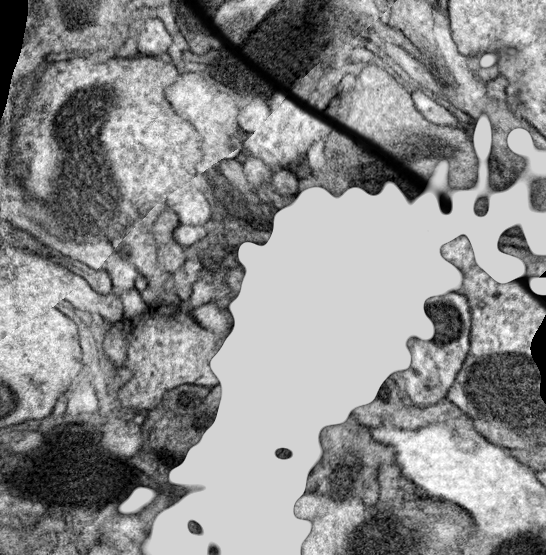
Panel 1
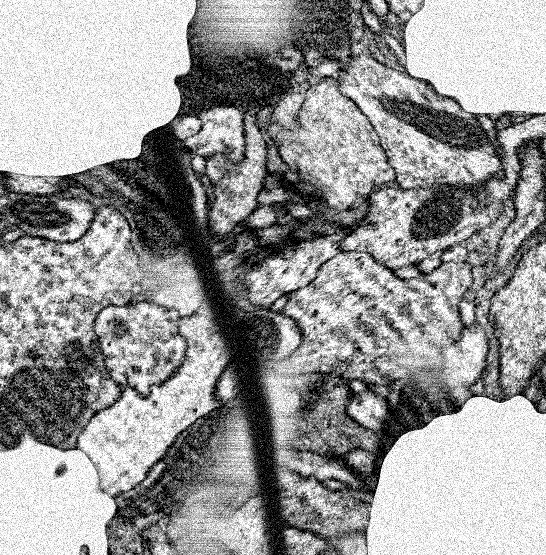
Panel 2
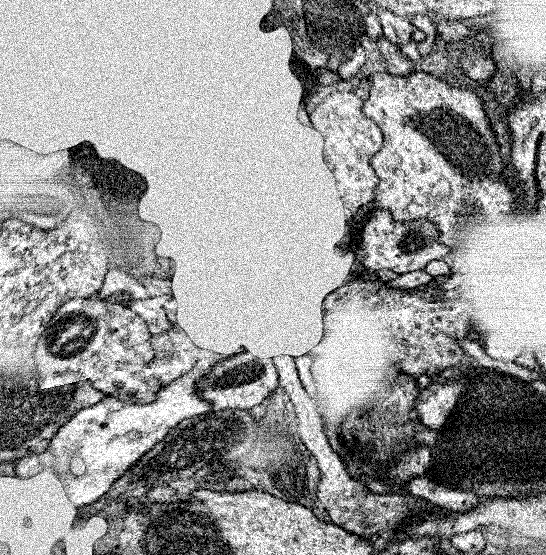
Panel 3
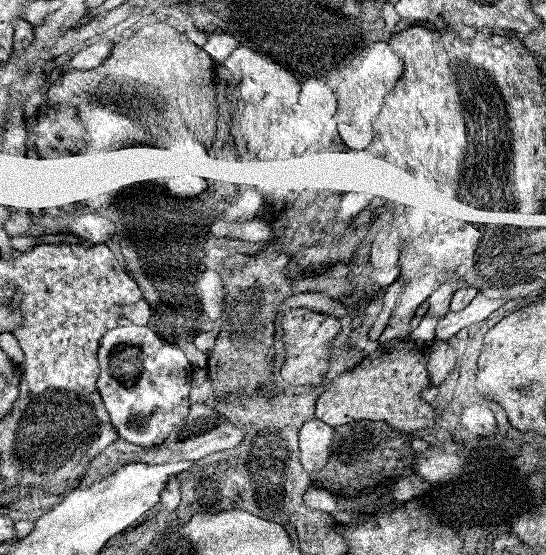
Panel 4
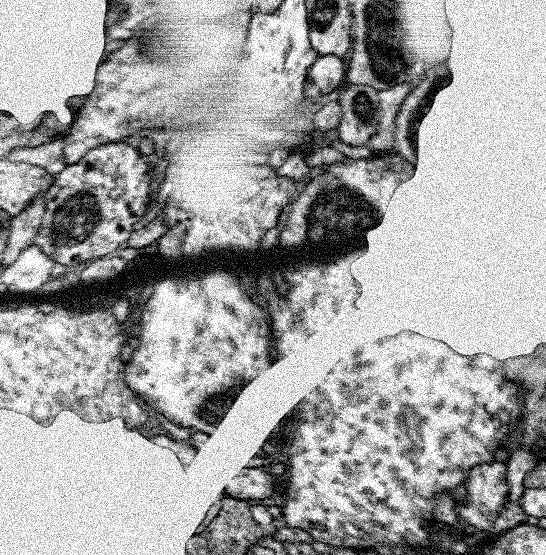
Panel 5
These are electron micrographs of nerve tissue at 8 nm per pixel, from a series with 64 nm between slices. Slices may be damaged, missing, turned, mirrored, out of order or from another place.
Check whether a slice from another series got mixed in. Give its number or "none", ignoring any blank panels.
5

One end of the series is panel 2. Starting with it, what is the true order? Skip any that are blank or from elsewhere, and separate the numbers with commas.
2, 3, 1, 4

